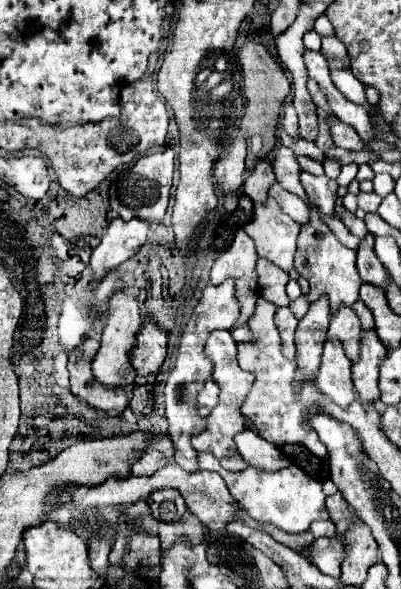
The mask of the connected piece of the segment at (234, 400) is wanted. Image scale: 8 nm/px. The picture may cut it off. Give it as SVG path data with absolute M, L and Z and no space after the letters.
M213 330L205 342L205 356L211 360L213 364L213 380L217 382L217 386L221 388L219 394L219 402L217 406L211 410L211 414L205 418L205 430L201 430L199 434L195 434L191 438L191 444L197 452L211 452L217 456L217 460L221 462L223 468L227 470L241 470L247 468L245 462L241 462L241 456L233 444L233 436L241 430L245 430L245 418L239 412L241 402L245 400L245 396L249 394L251 386L253 386L253 374L245 372L239 368L237 364L237 342L231 338L231 334L227 330Z

